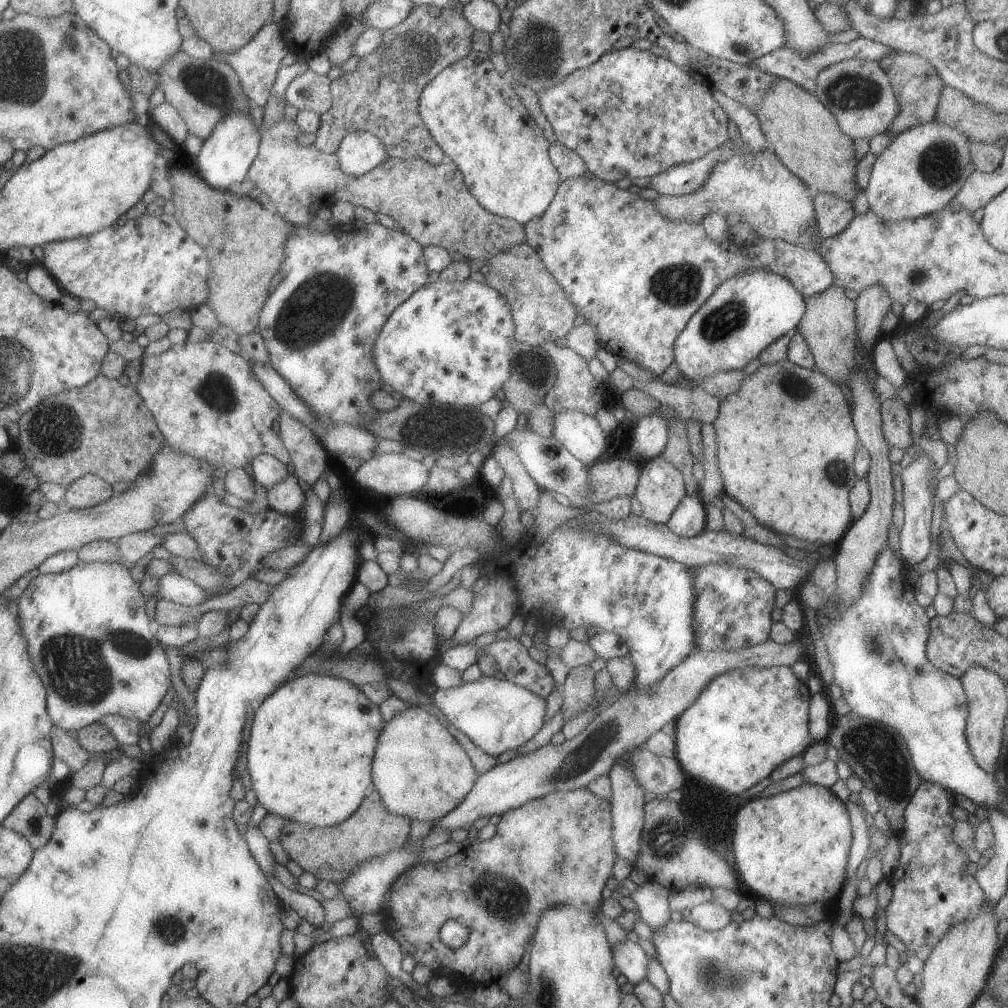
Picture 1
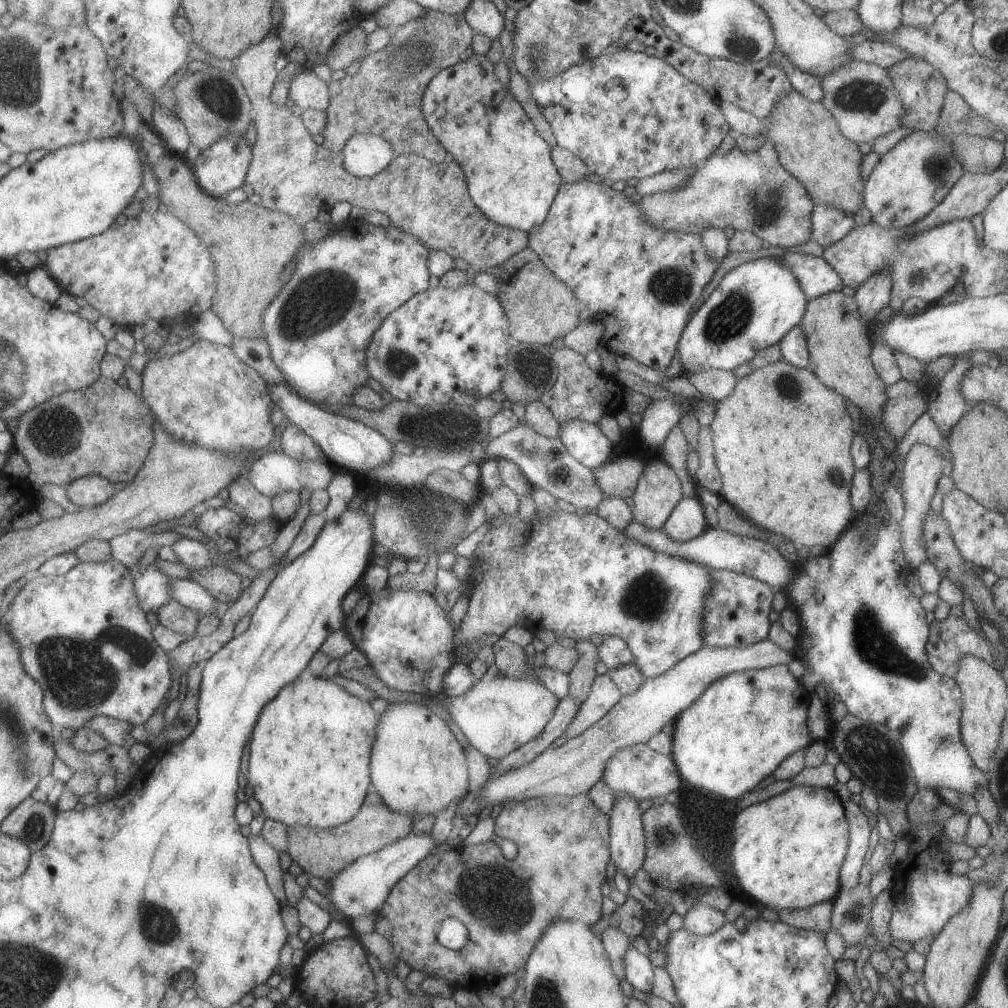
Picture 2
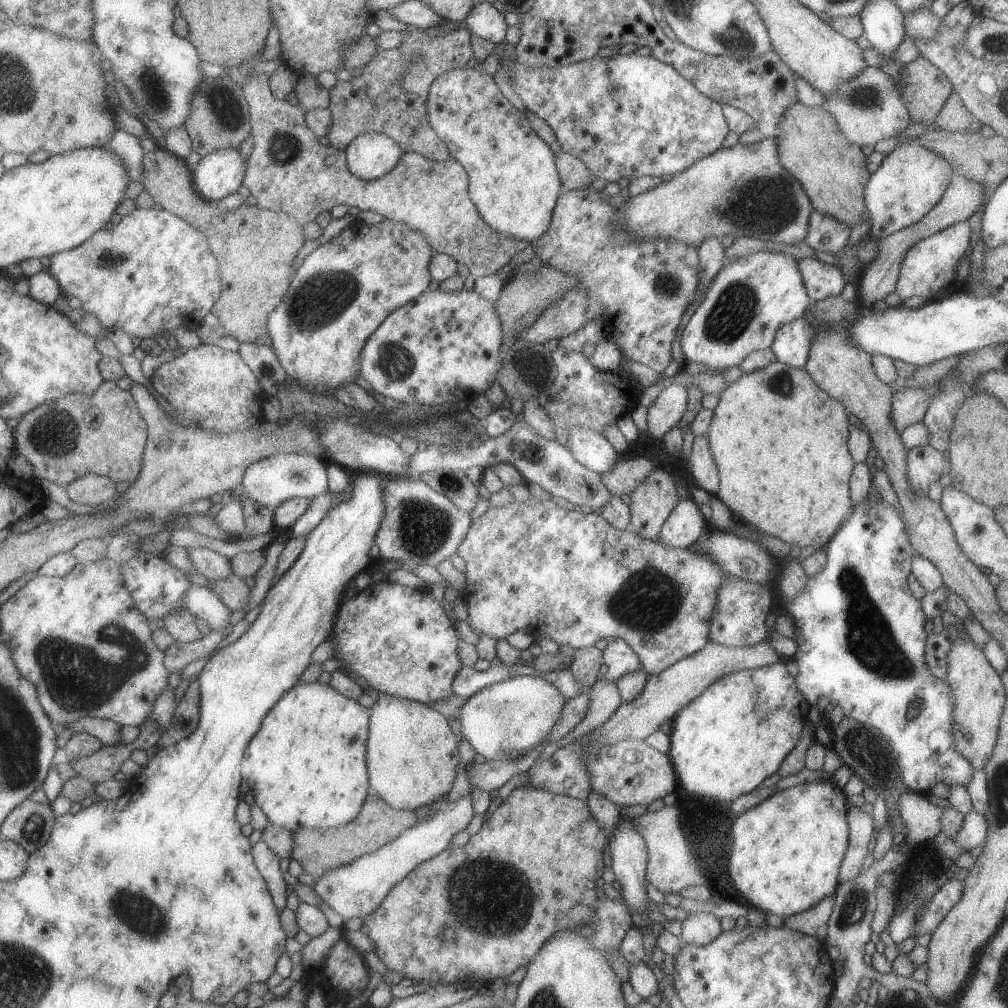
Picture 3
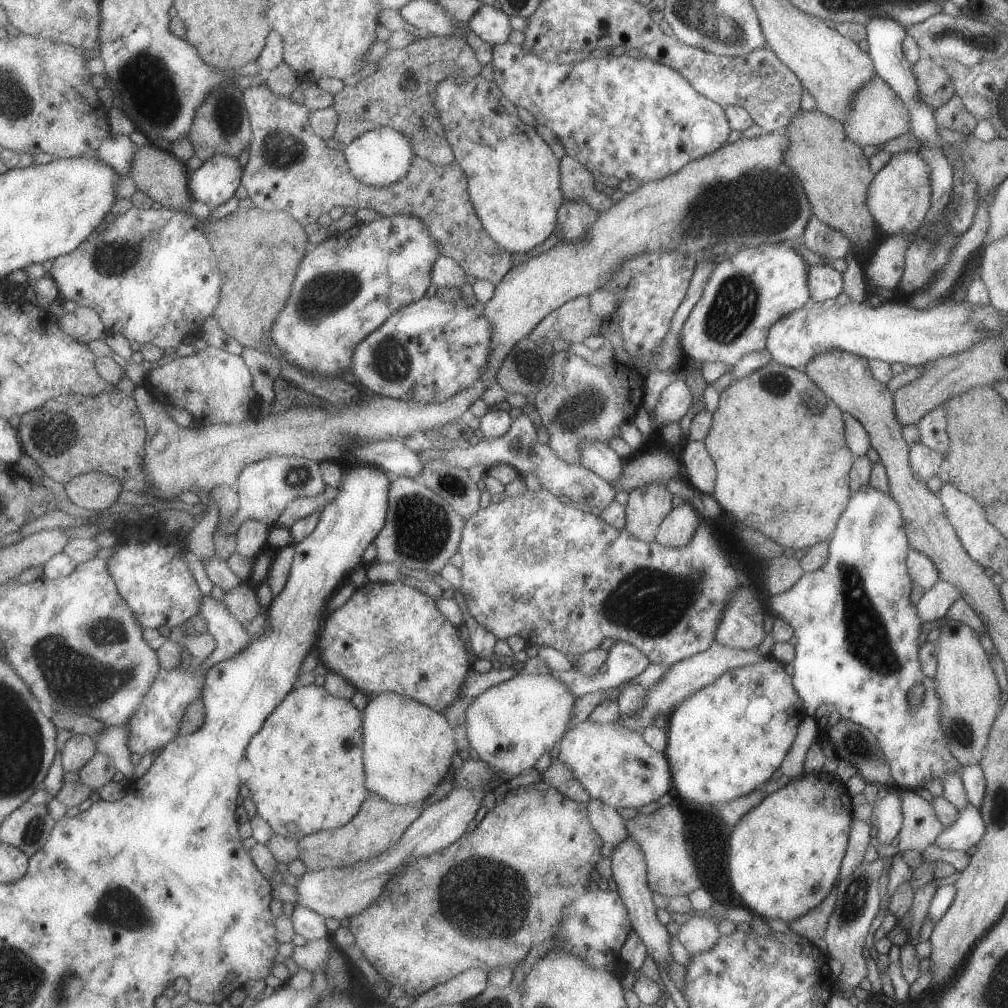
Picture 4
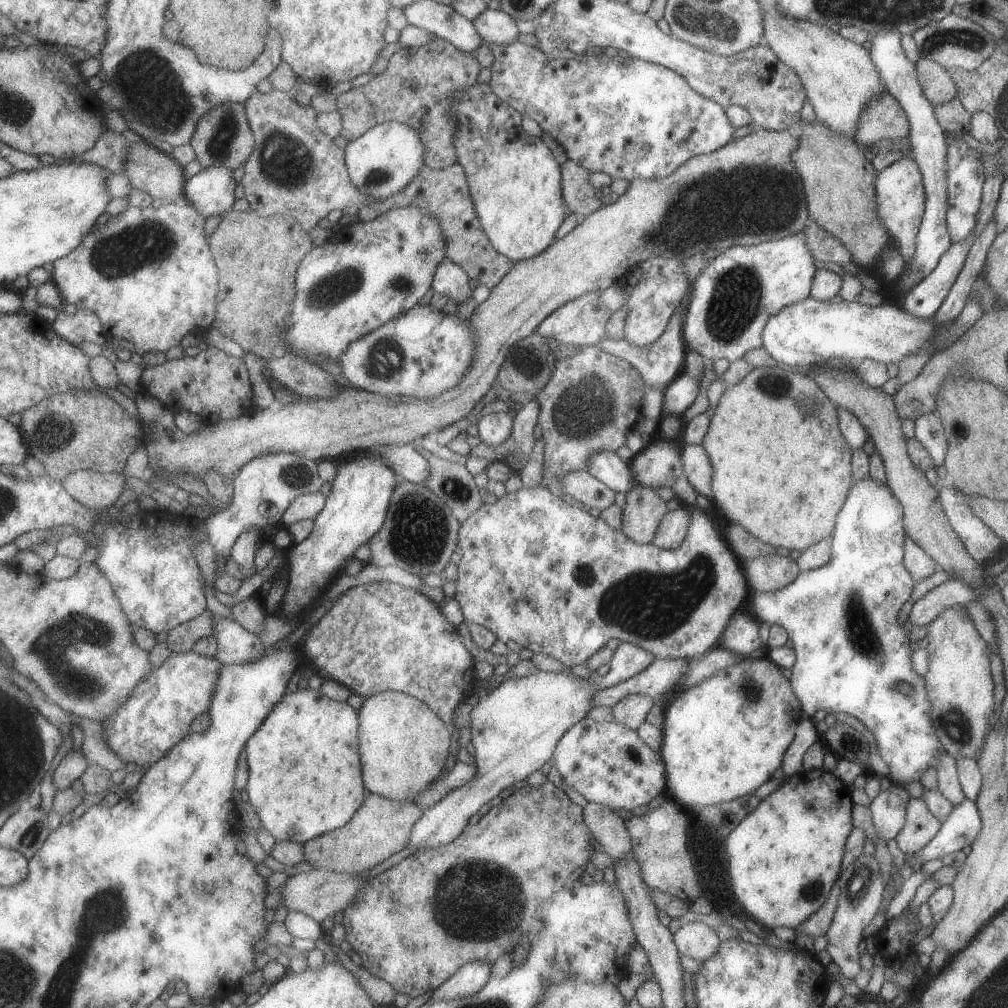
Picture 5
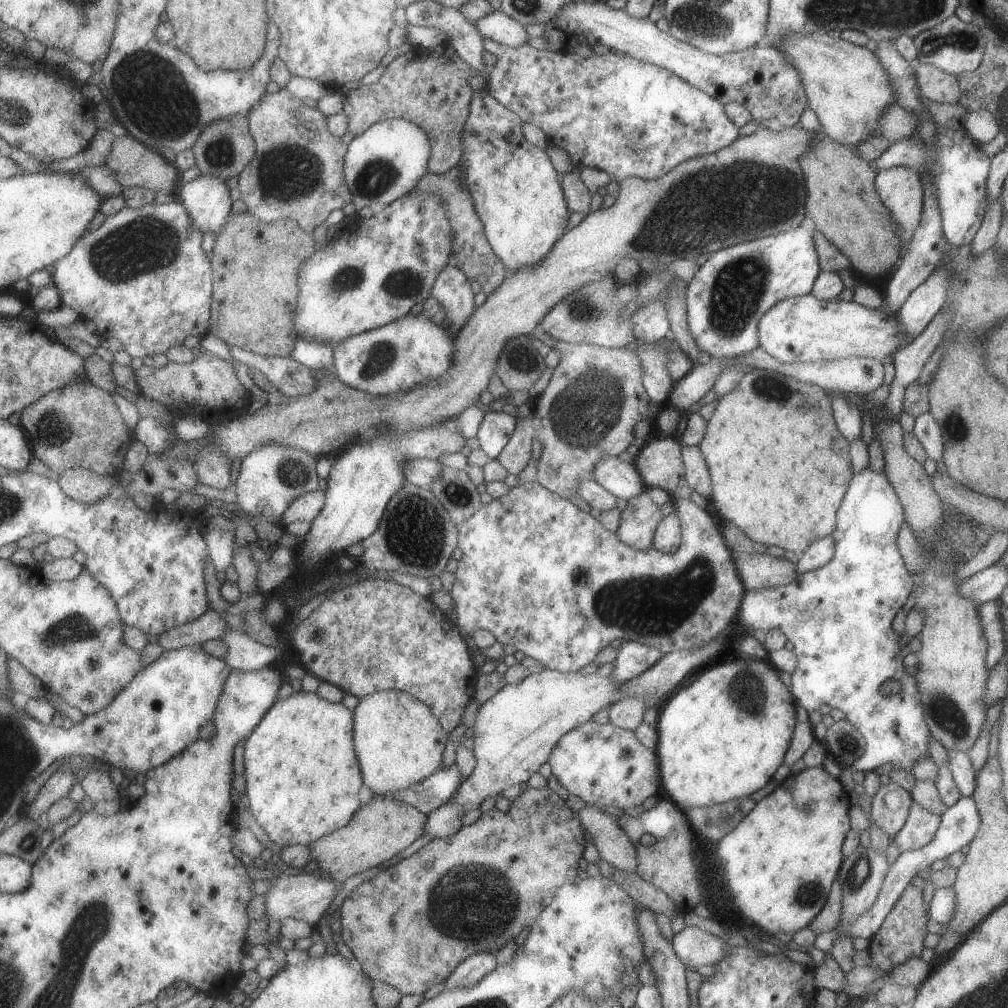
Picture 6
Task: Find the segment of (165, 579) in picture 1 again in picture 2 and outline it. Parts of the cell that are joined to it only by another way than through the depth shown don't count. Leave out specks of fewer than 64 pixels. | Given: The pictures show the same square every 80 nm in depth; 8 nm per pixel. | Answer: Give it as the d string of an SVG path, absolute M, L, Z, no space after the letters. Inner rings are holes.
M189 577L171 579L172 598L195 610L200 616L216 614L216 598L199 581Z

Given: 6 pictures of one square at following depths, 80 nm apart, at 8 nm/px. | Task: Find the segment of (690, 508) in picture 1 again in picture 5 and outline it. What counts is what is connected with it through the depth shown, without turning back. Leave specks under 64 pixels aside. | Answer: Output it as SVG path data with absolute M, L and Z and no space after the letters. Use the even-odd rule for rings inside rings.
M685 505L666 512L657 525L651 544L662 550L677 548L687 534L689 519Z

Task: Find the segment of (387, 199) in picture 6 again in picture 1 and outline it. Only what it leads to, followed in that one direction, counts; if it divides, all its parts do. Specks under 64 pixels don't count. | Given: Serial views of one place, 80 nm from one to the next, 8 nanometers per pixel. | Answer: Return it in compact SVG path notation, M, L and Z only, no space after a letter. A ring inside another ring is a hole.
M355 131L345 136L337 156L341 168L353 176L364 175L389 158L383 141L367 131Z

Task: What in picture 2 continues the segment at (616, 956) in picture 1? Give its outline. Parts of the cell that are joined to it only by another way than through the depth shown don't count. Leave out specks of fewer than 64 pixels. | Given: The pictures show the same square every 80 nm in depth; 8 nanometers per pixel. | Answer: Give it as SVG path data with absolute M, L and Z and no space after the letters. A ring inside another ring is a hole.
M632 946L627 947L623 954L624 979L631 984L635 993L641 997L651 990L653 965L646 954Z

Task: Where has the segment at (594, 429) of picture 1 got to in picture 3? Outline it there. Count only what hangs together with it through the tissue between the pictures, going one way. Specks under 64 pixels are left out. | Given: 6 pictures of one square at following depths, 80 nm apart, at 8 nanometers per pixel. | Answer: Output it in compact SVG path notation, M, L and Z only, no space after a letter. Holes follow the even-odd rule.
M573 427L568 447L575 458L598 475L609 472L617 460L617 453L599 431L587 427Z

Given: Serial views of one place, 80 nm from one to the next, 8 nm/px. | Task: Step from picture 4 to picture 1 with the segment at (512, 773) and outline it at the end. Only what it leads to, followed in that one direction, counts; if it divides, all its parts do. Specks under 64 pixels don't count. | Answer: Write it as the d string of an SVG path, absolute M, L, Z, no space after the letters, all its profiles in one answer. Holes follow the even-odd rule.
M482 676L479 680L463 683L463 686L459 688L449 690L436 688L431 699L449 722L467 734L483 750L497 756L506 750L520 749L525 746L544 727L548 716L548 702L544 698L537 696L528 688L523 688L521 685L509 681L507 678Z

